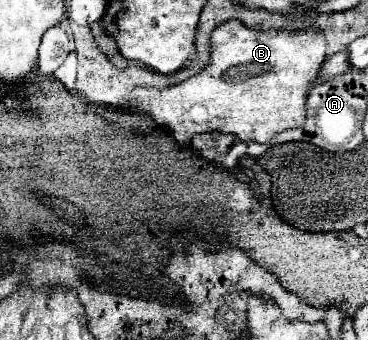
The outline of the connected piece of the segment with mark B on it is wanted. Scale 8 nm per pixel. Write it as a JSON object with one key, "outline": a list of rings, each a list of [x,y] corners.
{"outline":[[[238,19],[220,23],[210,33],[210,61],[202,71],[192,75],[190,79],[166,87],[166,89],[146,89],[136,87],[128,95],[128,103],[120,107],[120,111],[144,113],[154,119],[158,127],[170,129],[172,137],[178,145],[190,145],[192,137],[198,133],[232,133],[240,141],[256,141],[268,143],[276,133],[304,125],[304,103],[310,89],[310,83],[320,75],[320,67],[326,55],[326,41],[320,31],[308,29],[300,33],[288,31],[252,31],[244,27]]]}

